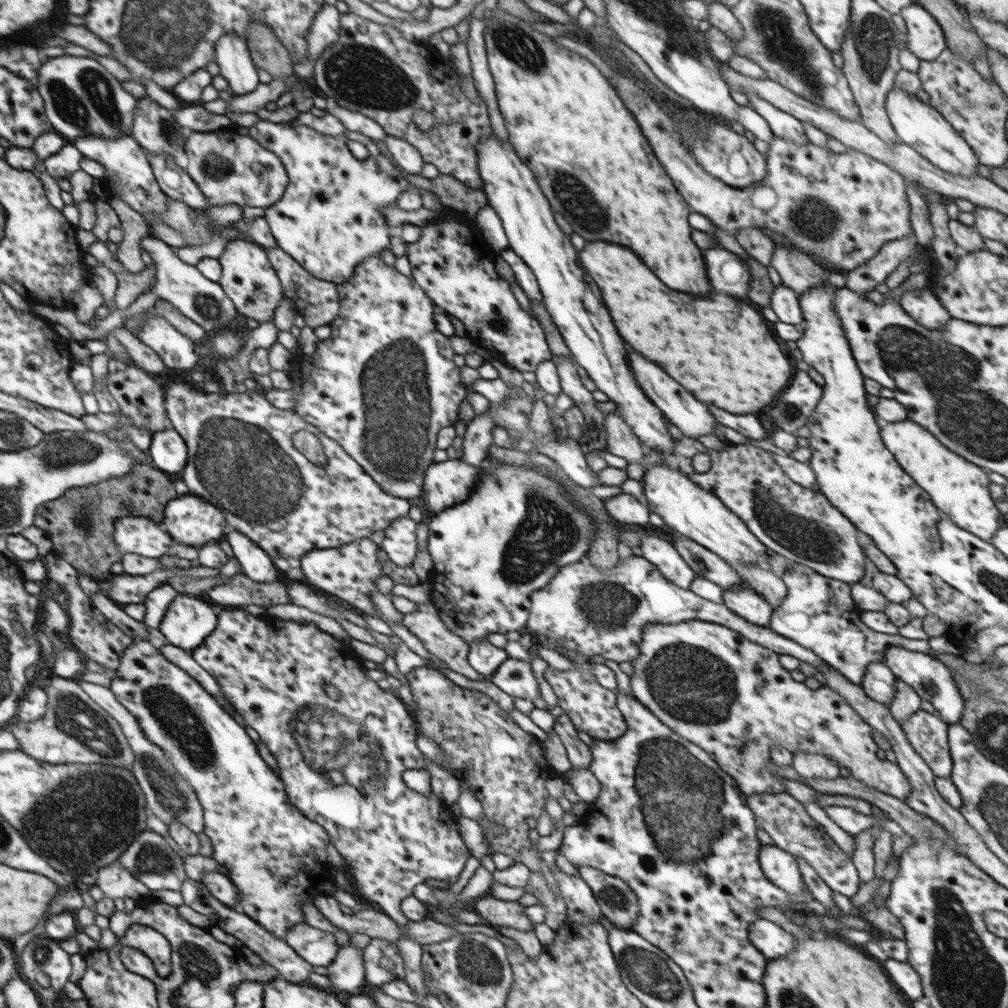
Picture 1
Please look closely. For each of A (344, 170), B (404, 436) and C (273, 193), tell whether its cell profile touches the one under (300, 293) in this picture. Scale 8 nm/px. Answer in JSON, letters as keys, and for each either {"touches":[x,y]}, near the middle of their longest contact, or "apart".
{"A":{"touches":[304,267]},"B":{"touches":[339,305]},"C":"apart"}

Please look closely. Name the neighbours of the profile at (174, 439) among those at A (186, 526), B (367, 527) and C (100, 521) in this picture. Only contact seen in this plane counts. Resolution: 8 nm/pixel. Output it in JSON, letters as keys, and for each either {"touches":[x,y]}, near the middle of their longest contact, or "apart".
{"A":"apart","B":{"touches":[183,442]},"C":{"touches":[157,468]}}

